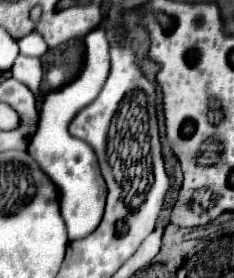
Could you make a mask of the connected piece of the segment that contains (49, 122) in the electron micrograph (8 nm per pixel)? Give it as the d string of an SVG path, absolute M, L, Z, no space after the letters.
M95 29L85 37L85 65L81 75L73 83L61 89L55 89L45 97L41 105L41 119L39 119L37 133L31 137L31 143L29 143L29 155L37 159L41 171L45 171L61 191L59 193L61 215L69 231L69 241L85 239L87 235L91 235L101 223L103 211L105 211L107 185L101 175L97 155L89 143L73 137L67 131L67 125L83 107L87 107L99 95L107 75L109 75L109 43L107 43L105 31Z

